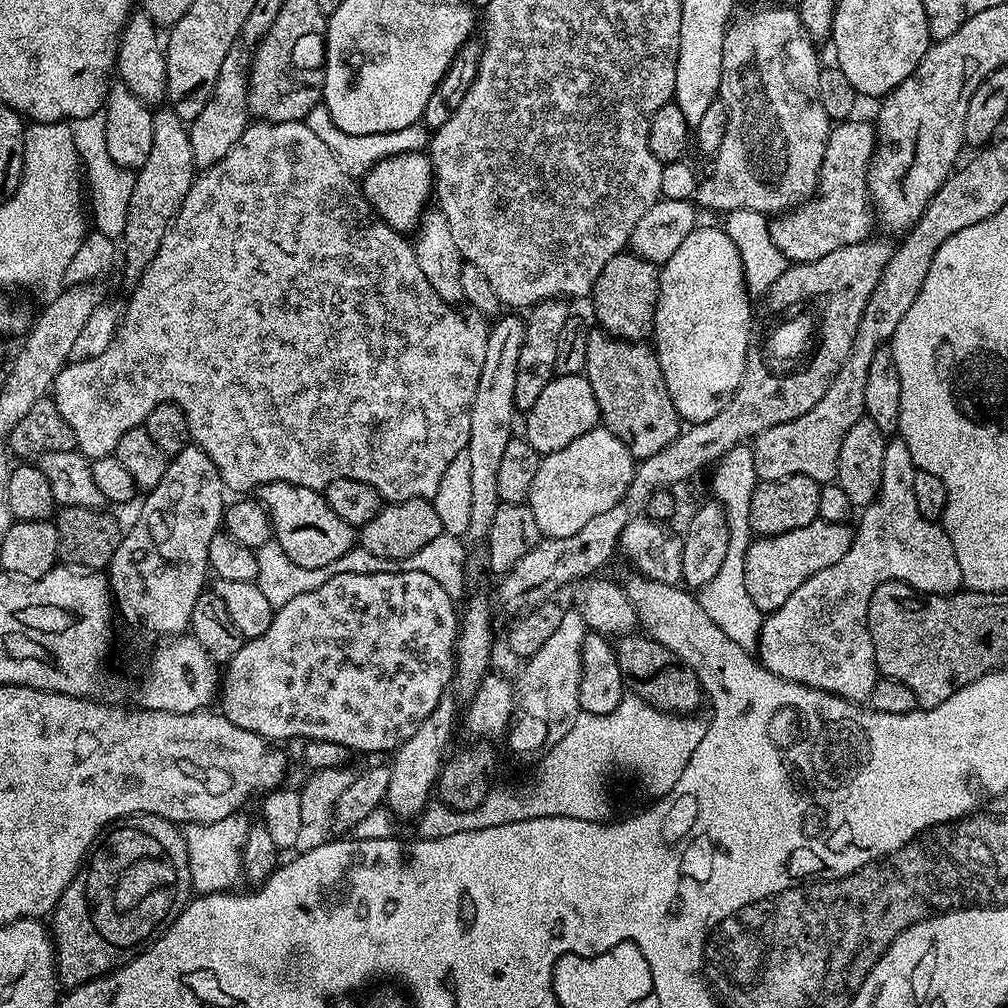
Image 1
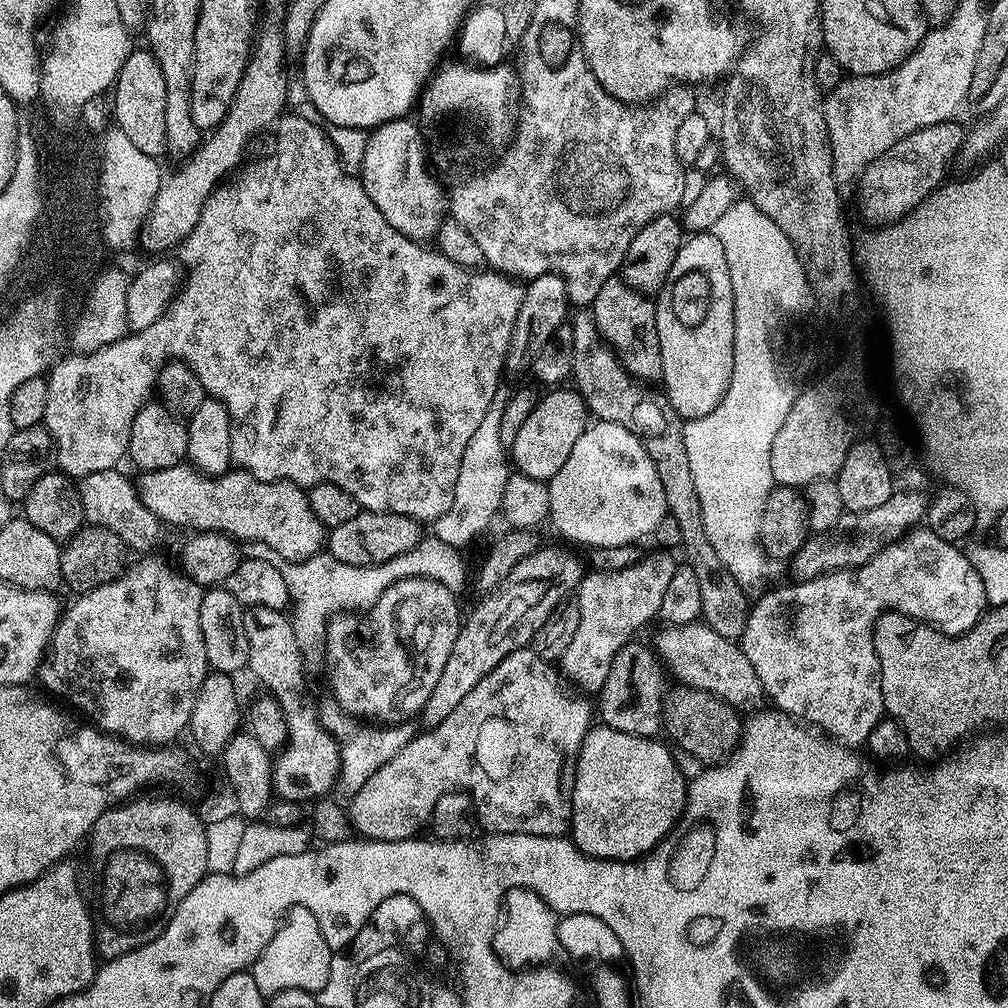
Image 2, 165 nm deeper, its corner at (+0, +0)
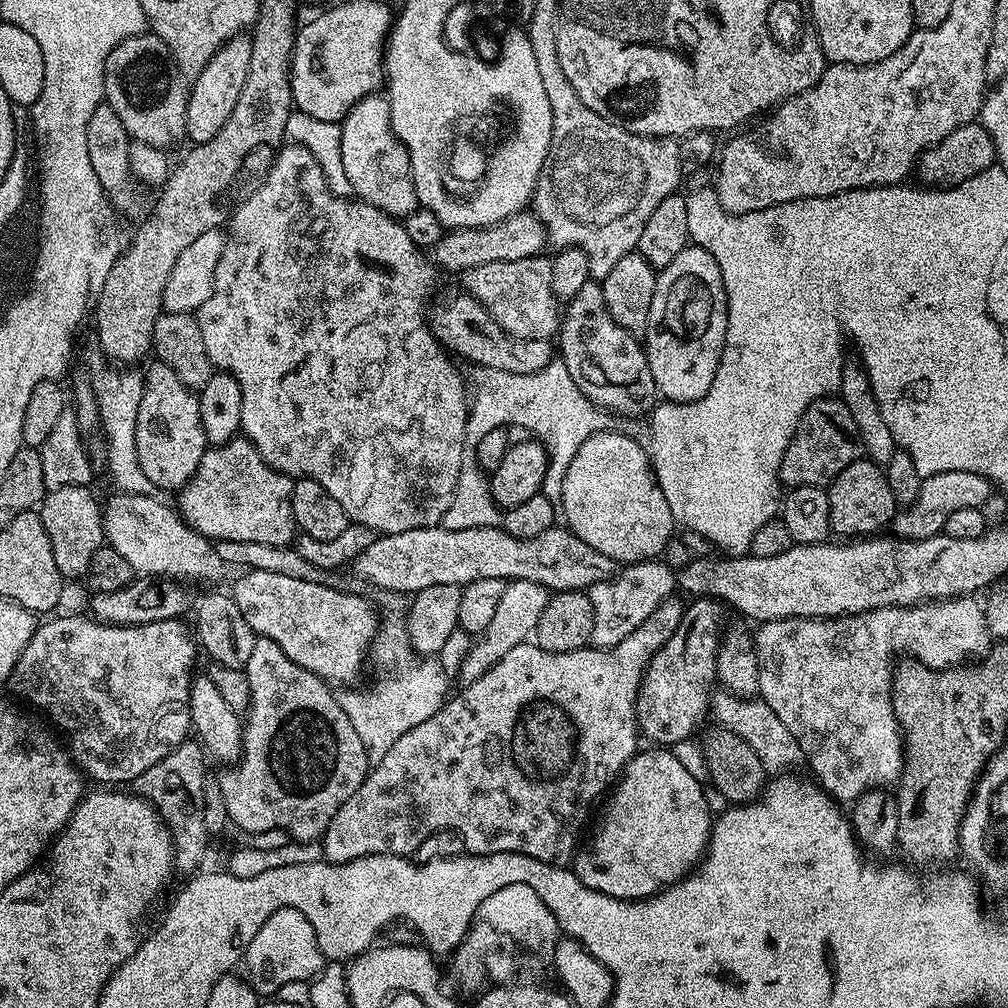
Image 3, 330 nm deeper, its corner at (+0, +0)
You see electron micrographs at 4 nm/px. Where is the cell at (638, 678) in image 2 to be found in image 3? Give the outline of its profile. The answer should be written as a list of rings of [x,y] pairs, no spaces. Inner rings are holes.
[[[711,598],[693,599],[684,609],[684,617],[670,642],[654,654],[654,658],[648,664],[648,669],[644,671],[644,677],[640,683],[640,689],[636,695],[636,727],[639,735],[644,736],[656,746],[676,746],[683,740],[688,740],[692,736],[692,731],[700,724],[700,719],[710,712],[712,694],[717,687],[716,678],[716,651],[720,649],[720,637],[722,627],[720,623],[724,620],[725,605],[719,600]]]

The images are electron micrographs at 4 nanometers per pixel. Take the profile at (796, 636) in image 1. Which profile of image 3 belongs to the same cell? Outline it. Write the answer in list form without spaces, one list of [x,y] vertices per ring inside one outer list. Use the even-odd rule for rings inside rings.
[[[975,595],[954,596],[951,600],[913,604],[911,608],[876,608],[853,616],[835,616],[833,620],[807,620],[801,616],[766,620],[757,627],[760,629],[755,629],[760,667],[759,699],[770,706],[782,726],[794,734],[801,757],[812,767],[815,783],[833,800],[855,802],[866,792],[884,790],[889,787],[887,784],[895,785],[899,781],[906,767],[906,757],[904,738],[892,705],[894,661],[901,655],[899,652],[904,651],[928,668],[954,668],[968,662],[964,660],[975,661],[976,652],[987,653],[990,647],[987,618],[981,601],[976,599]]]

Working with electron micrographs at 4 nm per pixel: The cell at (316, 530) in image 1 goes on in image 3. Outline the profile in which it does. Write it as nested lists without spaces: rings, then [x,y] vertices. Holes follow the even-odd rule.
[[[237,434],[224,444],[210,446],[198,462],[198,470],[179,489],[180,508],[178,515],[198,534],[210,541],[229,540],[230,542],[266,542],[266,546],[279,548],[291,545],[297,539],[298,529],[294,522],[294,510],[290,506],[293,477],[274,470],[258,454],[258,450],[248,441],[247,436]]]

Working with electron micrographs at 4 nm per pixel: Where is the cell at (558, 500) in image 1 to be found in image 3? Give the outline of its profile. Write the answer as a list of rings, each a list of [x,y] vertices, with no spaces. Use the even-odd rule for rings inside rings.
[[[607,428],[602,432],[596,432],[579,447],[578,453],[571,460],[566,478],[563,479],[560,508],[563,517],[564,514],[566,516],[567,527],[578,539],[592,546],[594,550],[602,552],[604,556],[627,566],[657,559],[663,553],[666,543],[673,538],[676,523],[665,492],[656,481],[655,472],[652,471],[643,445],[626,434],[612,431]]]

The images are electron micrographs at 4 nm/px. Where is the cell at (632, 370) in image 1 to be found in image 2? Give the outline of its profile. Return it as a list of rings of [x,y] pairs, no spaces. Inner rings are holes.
[[[607,280],[590,306],[596,335],[611,349],[621,367],[636,382],[656,382],[662,377],[662,354],[656,333],[656,301],[627,287],[622,280]]]

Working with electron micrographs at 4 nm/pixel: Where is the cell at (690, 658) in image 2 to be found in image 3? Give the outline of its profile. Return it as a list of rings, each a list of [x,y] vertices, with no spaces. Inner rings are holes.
[[[716,690],[712,694],[710,712],[713,717],[716,715],[715,723],[719,727],[738,734],[738,738],[742,738],[742,742],[746,742],[746,746],[758,754],[758,762],[762,762],[765,773],[784,774],[795,769],[792,767],[796,763],[801,763],[800,747],[794,734],[782,726],[778,714],[774,714],[774,710],[770,710],[770,706],[766,706],[763,700],[741,698],[725,690]]]

